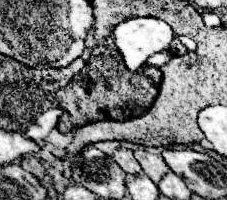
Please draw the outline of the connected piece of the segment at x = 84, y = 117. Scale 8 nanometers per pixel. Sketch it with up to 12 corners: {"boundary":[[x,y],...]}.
{"boundary":[[113,46],[93,48],[55,94],[61,132],[129,120],[157,98],[155,66],[127,70]]}

